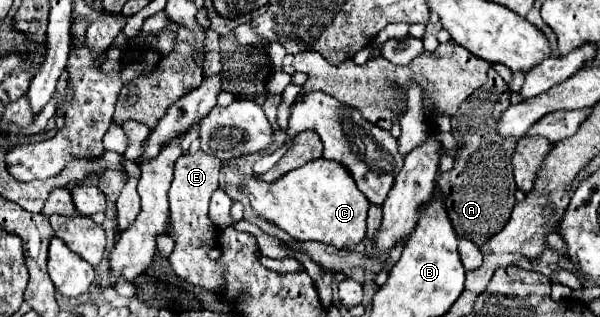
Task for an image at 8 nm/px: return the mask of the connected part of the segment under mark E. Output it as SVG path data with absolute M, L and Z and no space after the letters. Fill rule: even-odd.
M203 151L193 155L183 153L175 163L175 179L169 187L169 217L167 217L167 235L175 239L175 249L169 255L169 263L177 277L189 281L191 285L203 287L213 293L225 289L223 265L209 259L209 251L219 245L219 227L209 219L209 199L211 193L219 187L219 167L221 161Z

